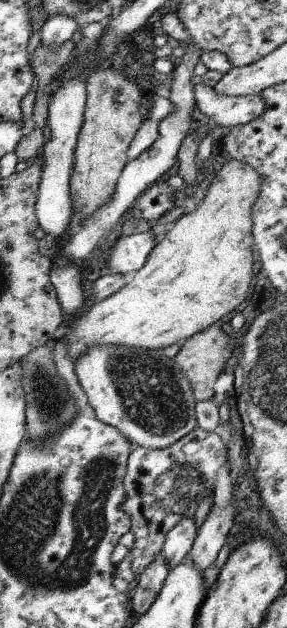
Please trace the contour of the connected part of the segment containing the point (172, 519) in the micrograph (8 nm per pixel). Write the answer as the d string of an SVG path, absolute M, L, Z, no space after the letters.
M199 426L193 427L187 435L177 439L173 445L163 449L145 449L145 447L133 447L126 459L125 473L123 475L124 501L121 505L123 513L129 514L130 531L134 540L129 550L131 555L131 571L137 575L155 559L160 553L165 534L177 525L179 519L192 517L196 509L197 500L205 495L212 495L212 480L215 473L223 467L228 467L227 448L225 442L215 431L203 431Z

